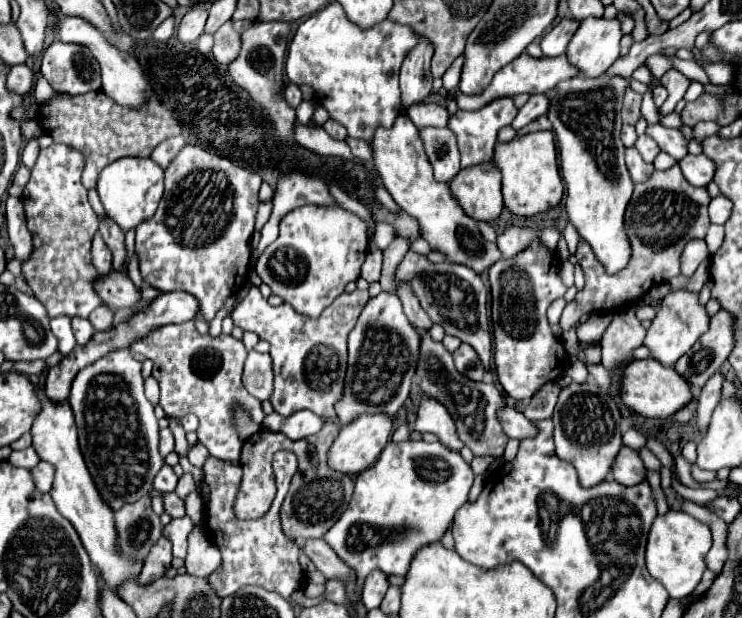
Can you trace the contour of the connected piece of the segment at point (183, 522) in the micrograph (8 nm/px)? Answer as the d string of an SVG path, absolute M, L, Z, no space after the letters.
M190 516L176 518L168 526L164 526L162 534L172 542L172 554L174 558L186 558L186 548L188 548L188 534L192 532L194 524Z

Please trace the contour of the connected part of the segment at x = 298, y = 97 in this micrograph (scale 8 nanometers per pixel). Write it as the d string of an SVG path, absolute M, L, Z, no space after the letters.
M290 84L290 86L286 88L284 98L286 98L286 102L288 102L292 108L298 108L298 104L302 102L302 94L300 94L298 86L294 86L294 84Z

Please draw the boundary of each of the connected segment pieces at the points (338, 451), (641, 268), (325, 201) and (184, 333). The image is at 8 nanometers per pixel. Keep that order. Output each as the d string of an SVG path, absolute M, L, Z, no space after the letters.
M366 414L358 418L358 422L350 422L350 426L344 426L340 434L336 436L334 444L330 446L328 452L328 466L340 474L350 474L356 476L368 466L372 466L378 458L378 454L384 450L388 438L392 434L392 418L386 418L386 414Z
M678 164L664 172L654 172L646 182L636 184L628 212L626 212L626 232L630 234L630 242L634 246L634 258L622 274L608 276L602 270L602 264L594 258L594 252L586 242L578 244L578 264L586 276L586 286L576 298L564 308L560 318L560 330L568 332L574 324L584 320L594 310L618 310L638 300L638 296L646 294L652 284L664 284L670 278L680 274L680 252L692 238L704 238L710 226L708 218L710 194L706 188L692 186L680 172Z
M286 174L286 176L282 176L280 182L278 182L278 190L274 194L272 216L260 232L258 248L254 252L256 258L258 258L258 254L262 254L262 250L274 238L278 238L278 222L280 222L282 214L286 214L286 212L290 212L298 206L306 206L306 204L336 206L336 202L334 202L334 198L332 198L324 180L310 178L306 174Z
M194 322L162 326L142 340L132 344L134 352L144 354L154 362L152 376L160 384L160 406L168 418L180 418L196 414L200 420L198 442L204 446L226 446L226 456L240 456L242 442L232 426L230 408L234 402L242 402L254 420L264 420L262 402L248 394L242 384L242 368L248 356L242 340L232 334L220 334L216 338L196 332Z

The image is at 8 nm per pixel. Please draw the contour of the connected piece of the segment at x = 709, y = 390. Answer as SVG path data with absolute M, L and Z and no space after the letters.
M714 374L714 376L706 382L706 386L702 388L702 392L700 392L700 396L698 396L698 408L696 408L696 410L698 410L698 432L700 432L700 436L706 434L710 416L712 416L716 404L720 402L722 382L724 382L722 374Z

